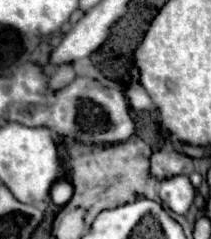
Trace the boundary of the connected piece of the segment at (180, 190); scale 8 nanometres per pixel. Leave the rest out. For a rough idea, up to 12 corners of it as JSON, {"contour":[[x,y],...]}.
{"contour":[[187,176],[159,182],[163,206],[187,214],[195,190]]}

